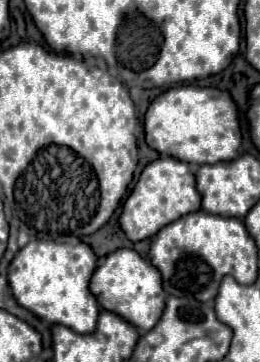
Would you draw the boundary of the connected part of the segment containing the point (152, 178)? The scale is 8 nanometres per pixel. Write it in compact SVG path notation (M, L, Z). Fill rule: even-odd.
M157 158L143 168L135 188L125 200L123 212L119 216L119 226L131 242L139 242L157 234L157 230L173 222L173 218L179 218L181 214L189 214L199 208L201 194L195 188L195 174L191 172L191 168L175 158Z

